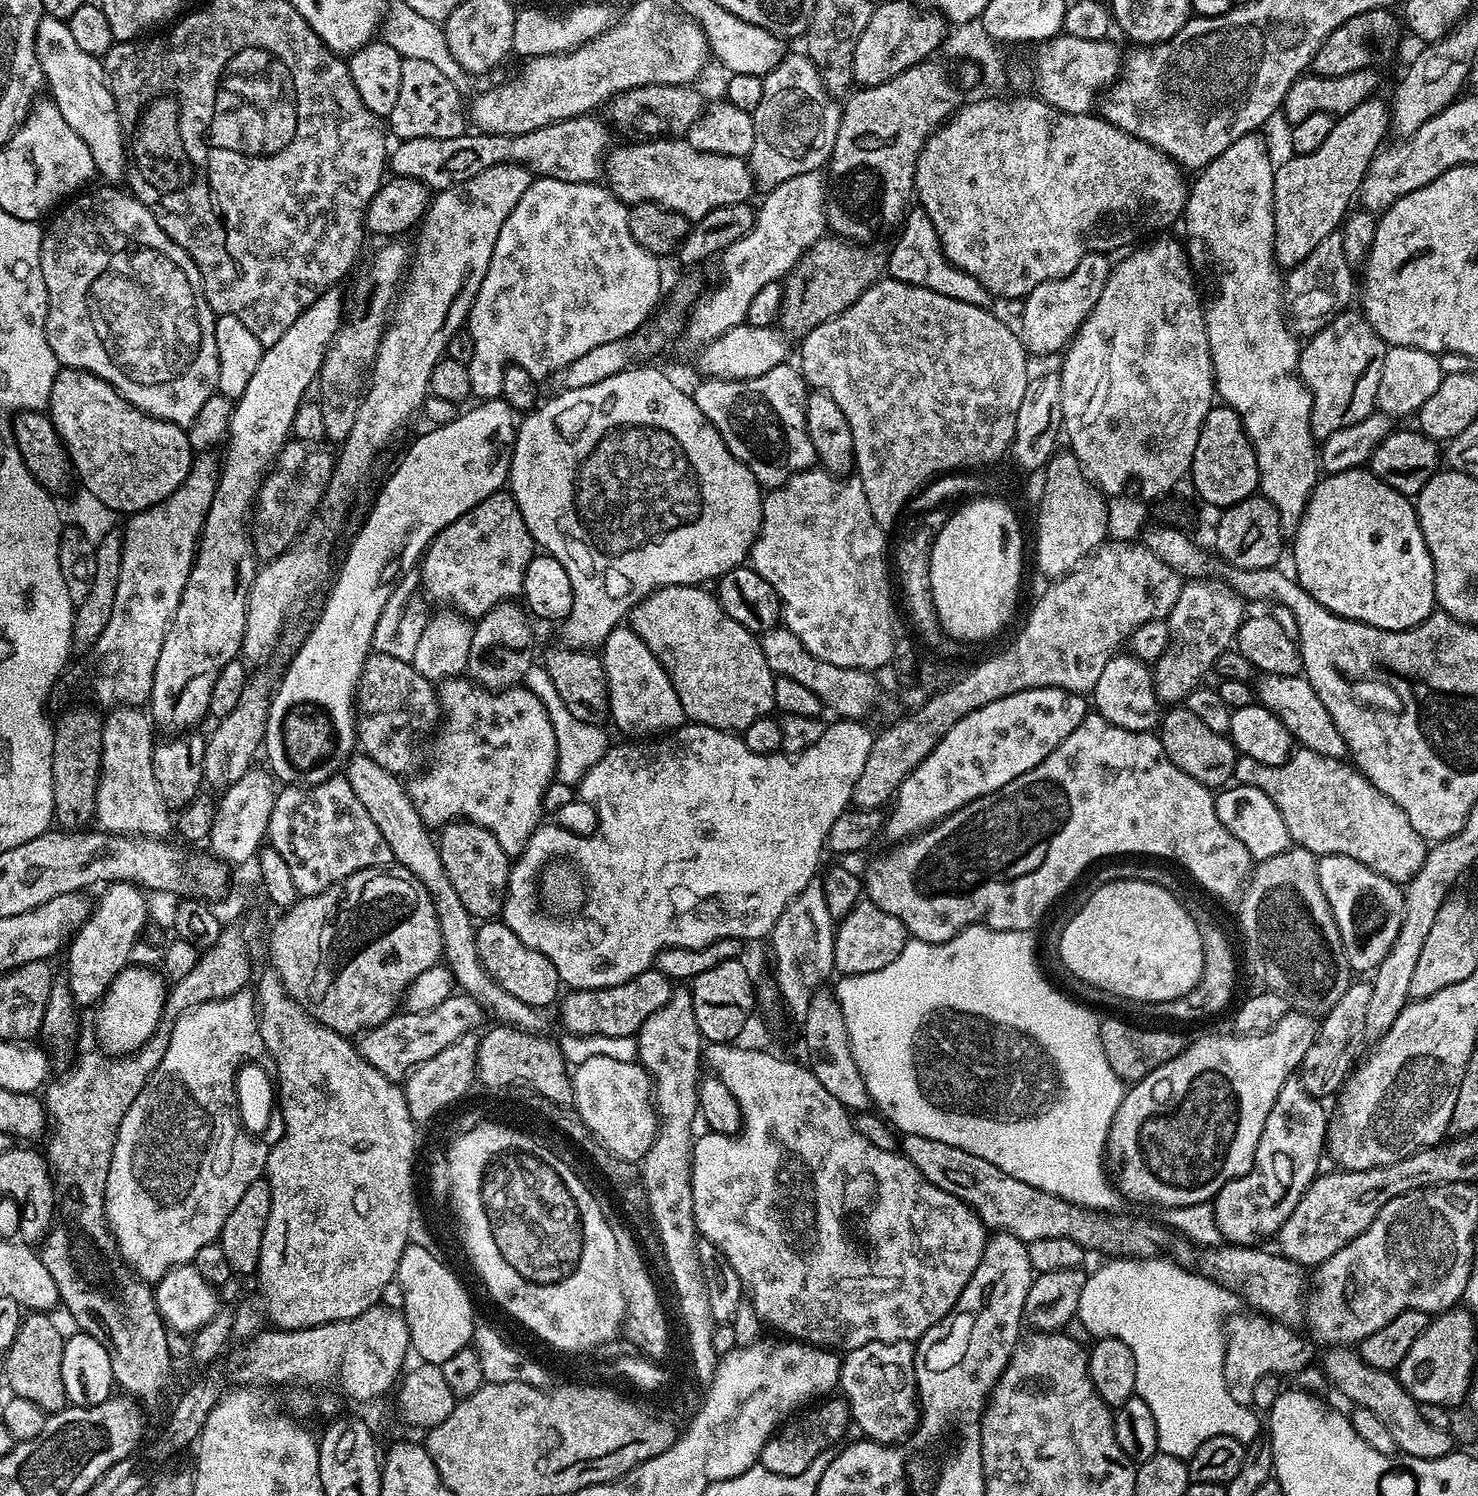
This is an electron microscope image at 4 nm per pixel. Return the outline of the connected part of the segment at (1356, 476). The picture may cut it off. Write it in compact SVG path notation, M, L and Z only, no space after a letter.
M1367 467L1334 472L1317 479L1300 527L1291 537L1290 556L1291 552L1296 581L1335 616L1397 632L1418 626L1437 607L1434 566L1422 538L1413 501L1386 486L1386 482L1379 480Z

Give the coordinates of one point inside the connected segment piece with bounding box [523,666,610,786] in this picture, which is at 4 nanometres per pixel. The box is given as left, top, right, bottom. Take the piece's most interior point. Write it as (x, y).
(581, 745)

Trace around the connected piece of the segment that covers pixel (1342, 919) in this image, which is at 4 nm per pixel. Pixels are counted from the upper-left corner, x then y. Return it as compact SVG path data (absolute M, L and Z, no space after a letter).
M1322 856L1317 859L1316 865L1318 866L1318 882L1322 882L1322 894L1326 894L1326 902L1330 902L1330 910L1334 914L1334 922L1338 926L1338 934L1344 943L1346 962L1352 967L1353 973L1375 973L1377 966L1382 962L1382 958L1386 958L1386 954L1390 954L1390 946L1394 946L1394 938L1398 938L1398 930L1402 926L1402 918L1404 917L1404 888L1394 883L1390 878L1386 878L1382 874L1370 870L1370 866L1366 866L1354 858L1346 858L1345 856Z

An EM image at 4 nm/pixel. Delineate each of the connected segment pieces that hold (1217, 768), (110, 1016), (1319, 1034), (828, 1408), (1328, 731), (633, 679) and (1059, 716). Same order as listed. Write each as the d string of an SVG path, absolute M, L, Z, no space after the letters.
M1169 707L1159 721L1158 735L1170 762L1208 788L1223 789L1235 777L1238 759L1235 744L1225 733L1210 730L1210 726L1205 726L1196 715L1190 714L1188 708Z
M135 966L122 969L95 1009L99 1047L108 1055L118 1057L132 1055L149 1040L160 1024L164 1016L164 1002L168 999L170 988L165 977L157 969L156 972L152 968L135 968Z
M1368 982L1352 983L1346 994L1342 994L1342 998L1338 998L1338 1002L1334 1002L1334 1006L1319 1021L1314 1042L1310 1042L1310 1050L1306 1050L1298 1069L1298 1079L1315 1100L1324 1102L1327 1096L1335 1097L1353 1071L1361 1055L1360 1047L1366 1044L1364 1031L1371 989L1372 985Z
M828 1398L817 1403L815 1405L817 1408L813 1412L805 1411L803 1413L805 1416L801 1420L789 1419L766 1442L766 1446L760 1452L759 1467L774 1474L797 1478L803 1471L809 1471L813 1467L811 1464L818 1461L819 1455L833 1447L831 1444L837 1443L836 1445L839 1445L845 1439L845 1437L843 1438L844 1431L850 1428L850 1413L847 1400L843 1398L832 1399Z
M1269 672L1257 675L1254 680L1254 696L1279 718L1282 726L1286 726L1286 730L1290 730L1297 745L1335 760L1344 760L1349 755L1338 726L1334 726L1334 718L1330 718L1330 710L1322 706L1322 698L1314 694L1314 686L1310 686L1310 682L1304 679L1303 675L1279 676Z
M617 626L612 629L612 633L604 639L602 645L602 659L606 678L608 679L608 714L611 723L616 723L616 728L620 732L625 732L628 738L656 738L661 734L667 734L681 728L686 722L682 702L678 702L678 694L658 658L638 638L638 634L631 626Z
M1031 688L1030 690L1022 690L1018 694L1010 694L1006 698L998 698L998 702L986 702L986 706L982 706L962 718L958 718L958 722L954 722L954 726L950 726L950 730L946 730L946 734L938 742L938 746L934 746L934 750L930 750L930 754L926 754L923 762L900 784L900 789L897 790L886 812L882 831L883 839L892 840L888 842L903 842L915 836L916 833L932 827L933 824L937 824L942 818L954 814L954 810L962 810L962 806L966 806L970 802L974 802L978 798L998 790L1002 786L1006 786L1006 782L1014 782L1014 778L1026 774L1026 770L1034 770L1034 766L1038 766L1038 762L1045 760L1063 740L1070 738L1070 734L1074 734L1074 730L1078 730L1078 726L1083 722L1085 716L1089 715L1089 712L1089 701L1081 693L1067 692L1061 688Z

